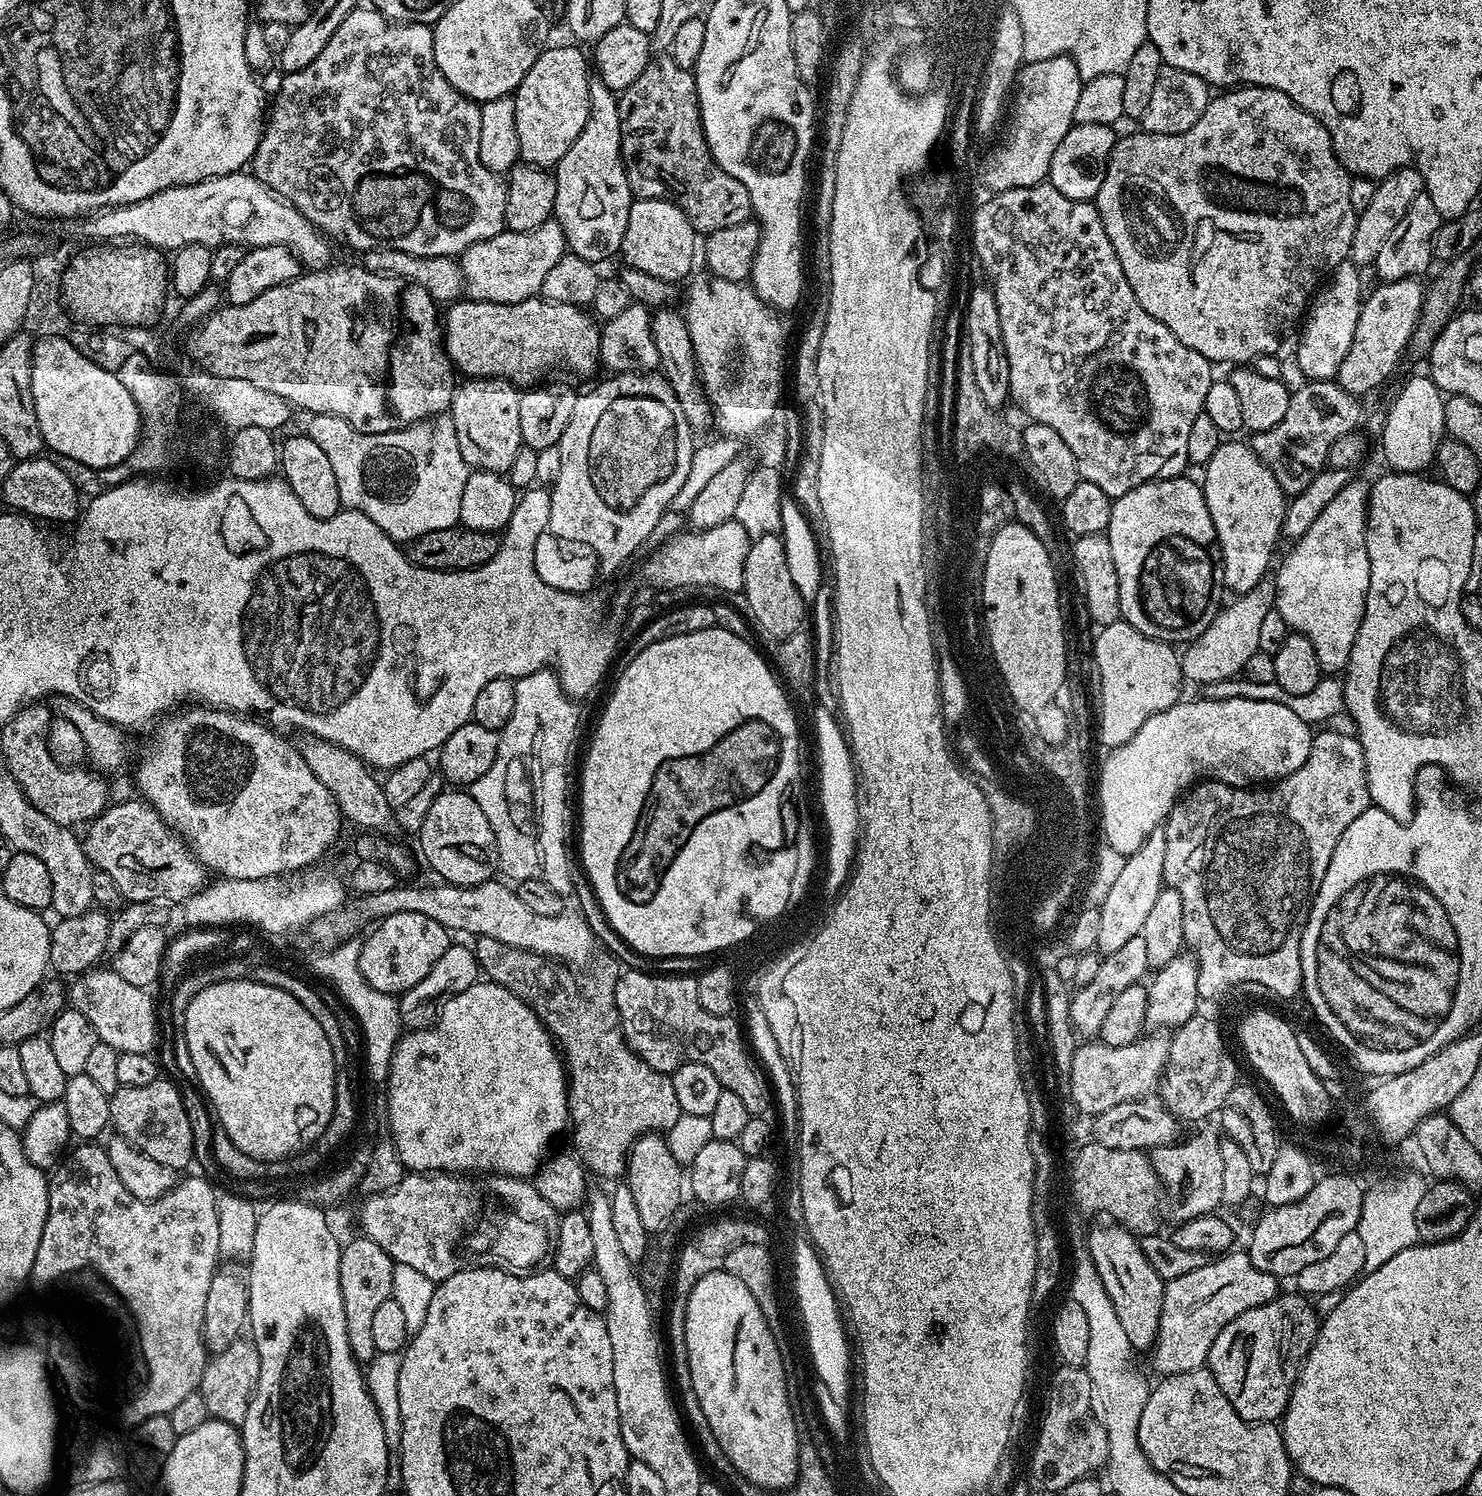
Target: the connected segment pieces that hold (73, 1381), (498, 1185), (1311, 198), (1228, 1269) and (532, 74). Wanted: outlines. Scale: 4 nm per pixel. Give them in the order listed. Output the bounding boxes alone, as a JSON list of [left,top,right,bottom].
[[30,1142,222,1426],[360,1174,560,1282],[1094,86,1358,366],[1150,1251,1278,1377],[512,47,590,169]]

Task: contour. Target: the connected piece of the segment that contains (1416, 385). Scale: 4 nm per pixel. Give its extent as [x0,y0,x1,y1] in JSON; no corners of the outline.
[1378,376,1446,473]

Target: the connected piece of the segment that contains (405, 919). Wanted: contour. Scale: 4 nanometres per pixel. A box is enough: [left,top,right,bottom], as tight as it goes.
[360,914,450,994]

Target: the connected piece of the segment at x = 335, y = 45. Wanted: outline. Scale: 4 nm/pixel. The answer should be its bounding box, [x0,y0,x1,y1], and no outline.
[251,6,507,258]

